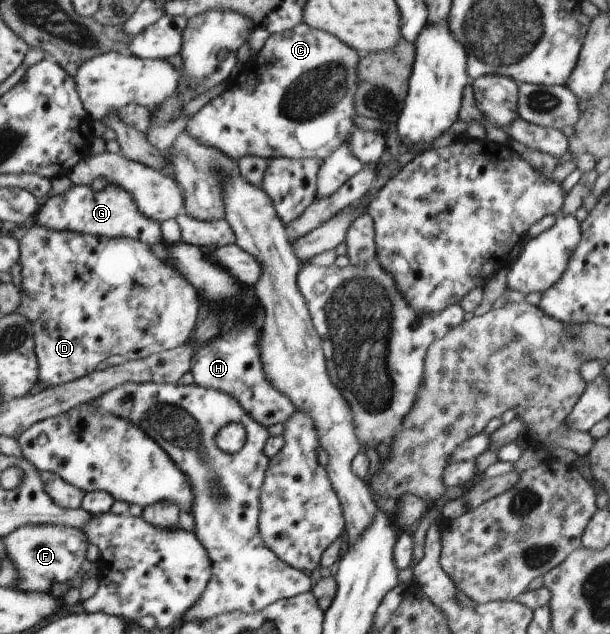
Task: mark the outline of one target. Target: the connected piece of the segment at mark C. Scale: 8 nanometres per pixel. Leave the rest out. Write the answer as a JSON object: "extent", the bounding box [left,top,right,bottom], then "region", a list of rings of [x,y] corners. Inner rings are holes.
{"extent":[185,22,362,160],"region":[[[305,22],[299,23],[295,28],[280,33],[273,33],[268,37],[261,50],[256,55],[253,55],[247,63],[243,64],[241,74],[231,81],[227,89],[219,97],[213,99],[195,113],[194,118],[187,123],[185,132],[200,140],[204,145],[211,145],[223,151],[233,160],[239,160],[247,155],[260,156],[267,160],[277,157],[287,157],[290,159],[327,158],[336,148],[339,148],[348,140],[350,134],[356,128],[354,125],[354,96],[359,84],[357,68],[362,55],[358,53],[358,50],[348,47],[334,34],[313,28]]]}

